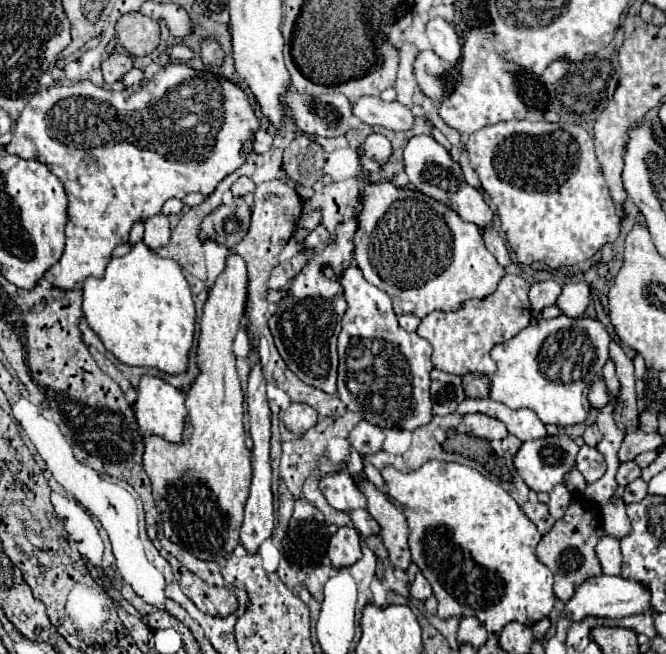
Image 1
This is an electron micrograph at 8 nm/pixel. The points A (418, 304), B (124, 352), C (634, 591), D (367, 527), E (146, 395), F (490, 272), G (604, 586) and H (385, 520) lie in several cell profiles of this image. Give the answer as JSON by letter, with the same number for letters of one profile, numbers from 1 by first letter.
{"A":1,"B":2,"C":3,"D":4,"E":5,"F":1,"G":3,"H":6}

